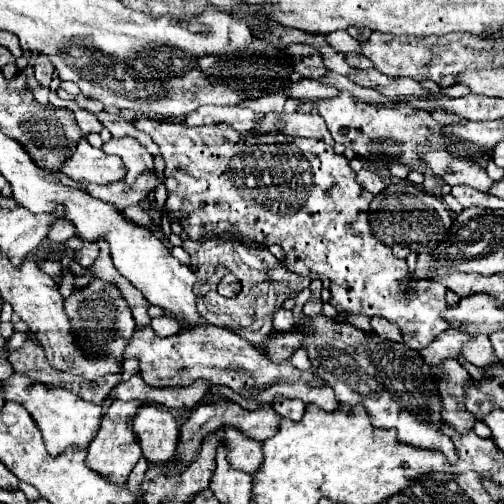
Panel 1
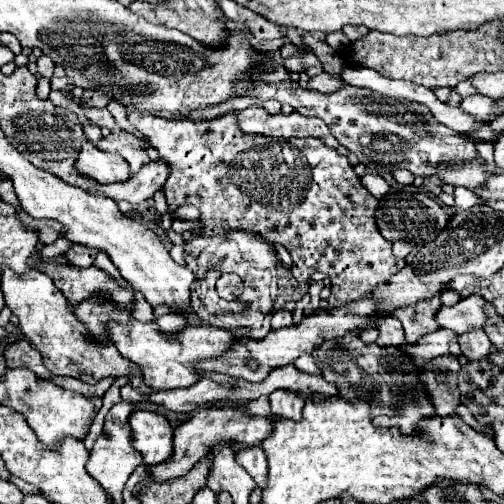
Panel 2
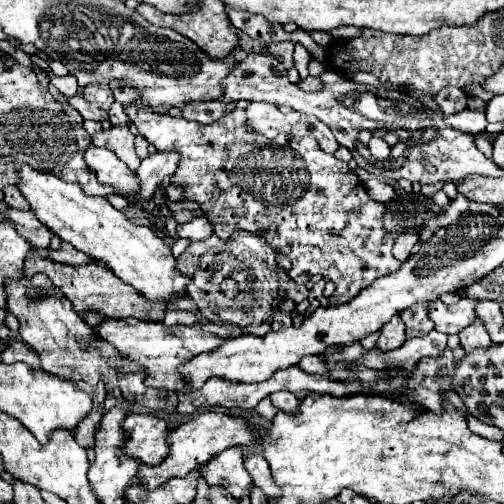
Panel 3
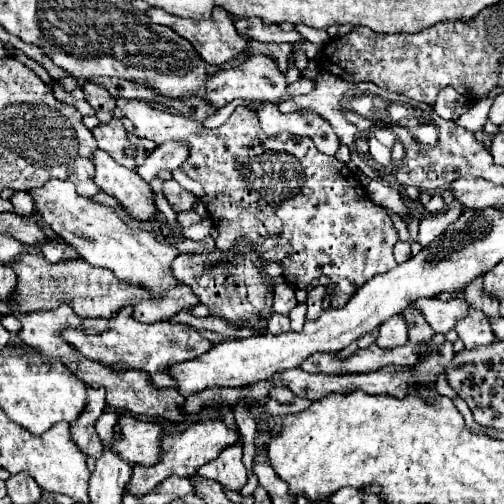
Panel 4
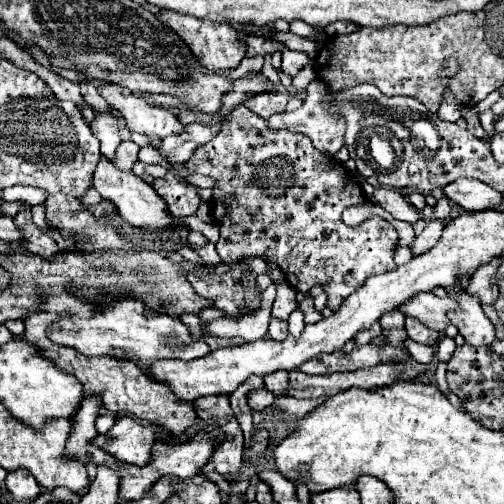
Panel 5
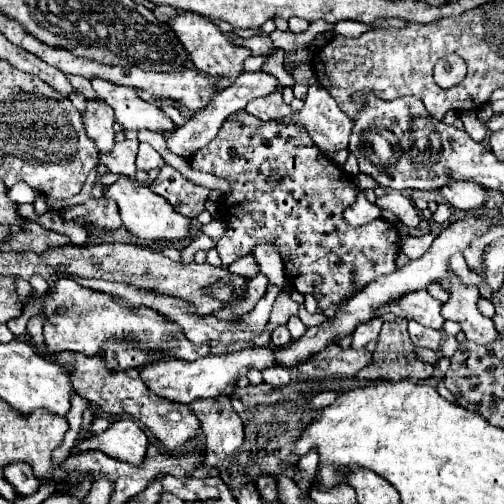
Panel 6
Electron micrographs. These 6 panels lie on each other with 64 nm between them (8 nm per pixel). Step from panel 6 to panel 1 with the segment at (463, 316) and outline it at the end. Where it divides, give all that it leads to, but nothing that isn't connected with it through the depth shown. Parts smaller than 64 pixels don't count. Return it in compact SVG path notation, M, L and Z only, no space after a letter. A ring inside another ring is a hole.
M480 334L480 336L472 336L472 340L468 344L464 344L462 356L478 368L488 368L488 366L492 366L492 360L494 360L494 348L492 348L488 336Z

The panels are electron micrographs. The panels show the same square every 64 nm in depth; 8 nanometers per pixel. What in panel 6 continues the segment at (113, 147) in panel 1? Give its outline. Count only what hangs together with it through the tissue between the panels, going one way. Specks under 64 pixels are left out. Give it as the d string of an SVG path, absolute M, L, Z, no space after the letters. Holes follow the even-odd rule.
M88 100L82 122L90 140L96 142L100 152L110 152L114 146L114 112L100 100Z

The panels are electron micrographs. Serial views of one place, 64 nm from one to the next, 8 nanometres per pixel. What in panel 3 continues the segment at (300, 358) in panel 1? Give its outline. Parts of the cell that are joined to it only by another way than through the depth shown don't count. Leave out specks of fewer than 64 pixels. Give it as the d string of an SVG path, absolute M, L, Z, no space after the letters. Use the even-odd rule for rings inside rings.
M304 356L302 360L300 360L300 366L302 366L302 370L304 372L308 372L308 374L326 374L328 372L328 368L326 368L326 360L324 360L324 356Z

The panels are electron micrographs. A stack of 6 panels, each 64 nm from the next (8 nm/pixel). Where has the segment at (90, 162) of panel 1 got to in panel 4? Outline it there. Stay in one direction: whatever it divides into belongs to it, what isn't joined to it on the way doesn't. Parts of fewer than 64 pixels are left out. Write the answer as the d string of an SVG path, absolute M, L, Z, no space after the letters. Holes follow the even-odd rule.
M102 150L94 152L92 160L96 166L94 184L102 192L114 196L128 216L134 220L156 218L158 208L154 204L154 190L150 184L144 184L144 180L134 170L128 170L122 164L114 162Z

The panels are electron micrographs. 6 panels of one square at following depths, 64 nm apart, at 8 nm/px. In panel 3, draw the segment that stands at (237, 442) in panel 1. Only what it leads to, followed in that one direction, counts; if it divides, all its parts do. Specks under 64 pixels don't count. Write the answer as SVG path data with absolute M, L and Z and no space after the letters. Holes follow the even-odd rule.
M250 454L244 460L244 466L248 470L248 474L252 476L254 484L258 488L262 488L262 492L270 498L270 496L280 496L280 490L276 488L276 482L272 480L272 472L270 466L266 462L266 458L262 454Z

